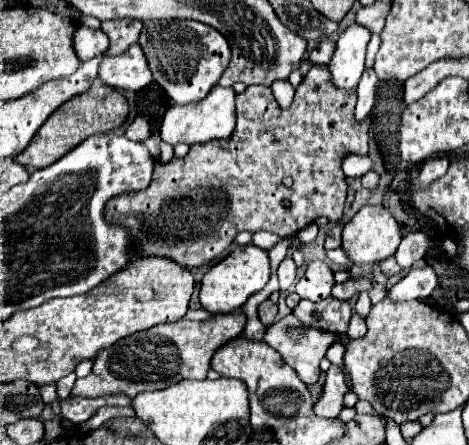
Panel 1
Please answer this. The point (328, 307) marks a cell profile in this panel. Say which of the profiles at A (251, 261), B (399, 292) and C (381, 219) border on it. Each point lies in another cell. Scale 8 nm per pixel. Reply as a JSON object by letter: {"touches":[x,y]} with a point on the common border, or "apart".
{"A":"apart","B":"apart","C":"apart"}

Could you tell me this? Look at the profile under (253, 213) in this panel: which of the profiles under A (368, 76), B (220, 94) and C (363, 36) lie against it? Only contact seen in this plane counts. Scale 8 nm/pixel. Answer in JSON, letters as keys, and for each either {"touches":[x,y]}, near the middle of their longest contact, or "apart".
{"A":{"touches":[355,107]},"B":{"touches":[215,139]},"C":{"touches":[335,83]}}

